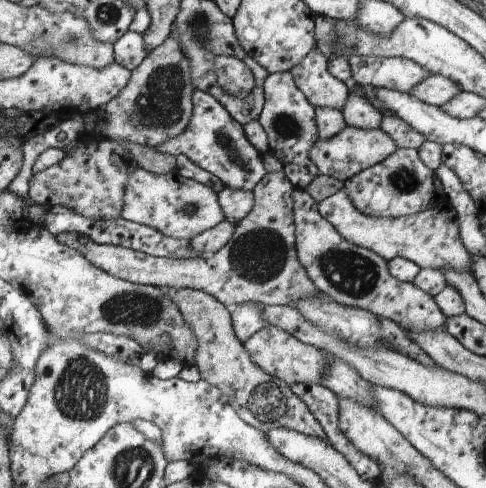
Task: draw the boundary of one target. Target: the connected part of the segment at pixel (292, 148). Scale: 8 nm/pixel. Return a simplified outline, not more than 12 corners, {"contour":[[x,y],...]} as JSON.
{"contour":[[290,71],[268,74],[258,121],[285,176],[320,175],[315,107]]}

